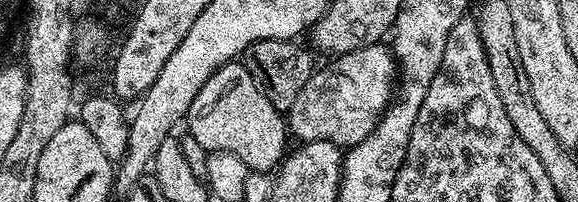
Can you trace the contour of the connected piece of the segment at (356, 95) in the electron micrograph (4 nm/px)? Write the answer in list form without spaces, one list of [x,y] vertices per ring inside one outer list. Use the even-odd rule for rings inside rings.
[[[384,43],[363,46],[359,50],[351,50],[342,56],[334,56],[328,61],[326,68],[318,67],[299,96],[295,104],[287,112],[287,128],[298,136],[298,141],[331,142],[342,150],[354,148],[381,121],[381,115],[389,107],[395,95],[395,81],[399,76],[399,65],[393,58],[392,51]]]

